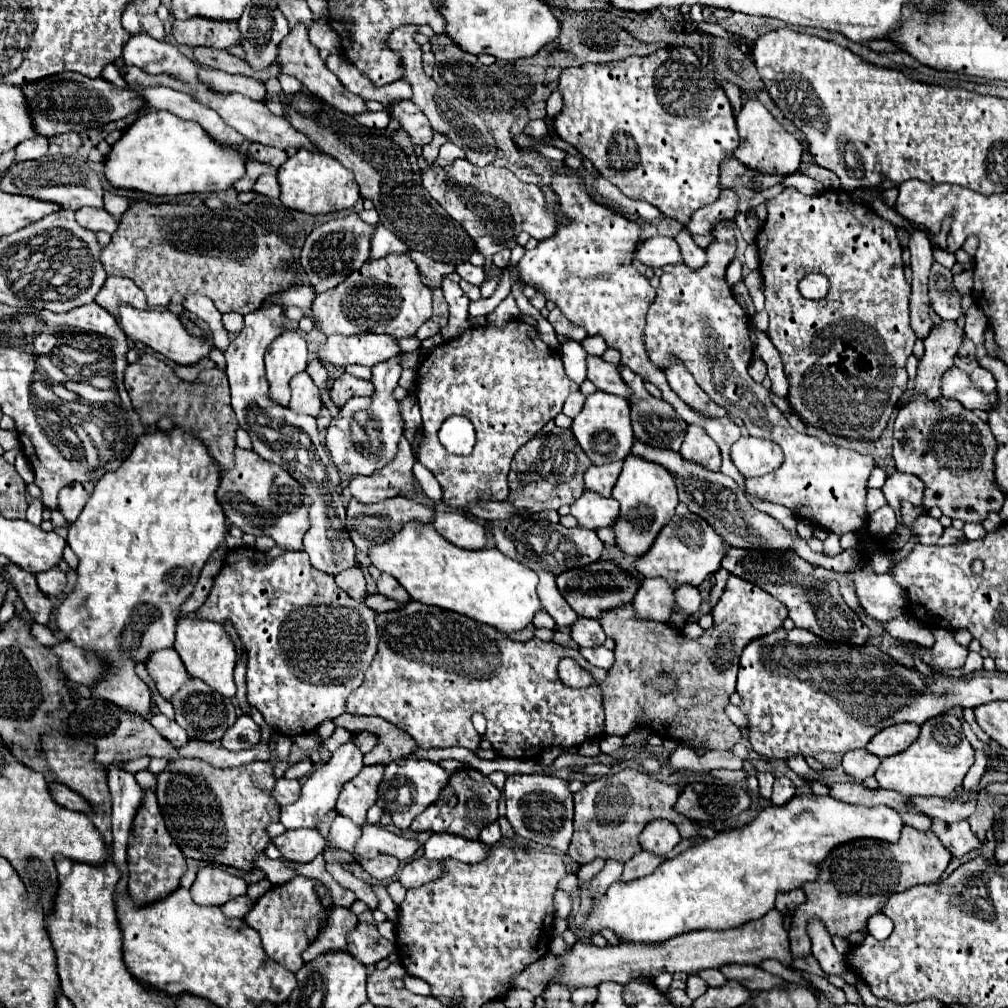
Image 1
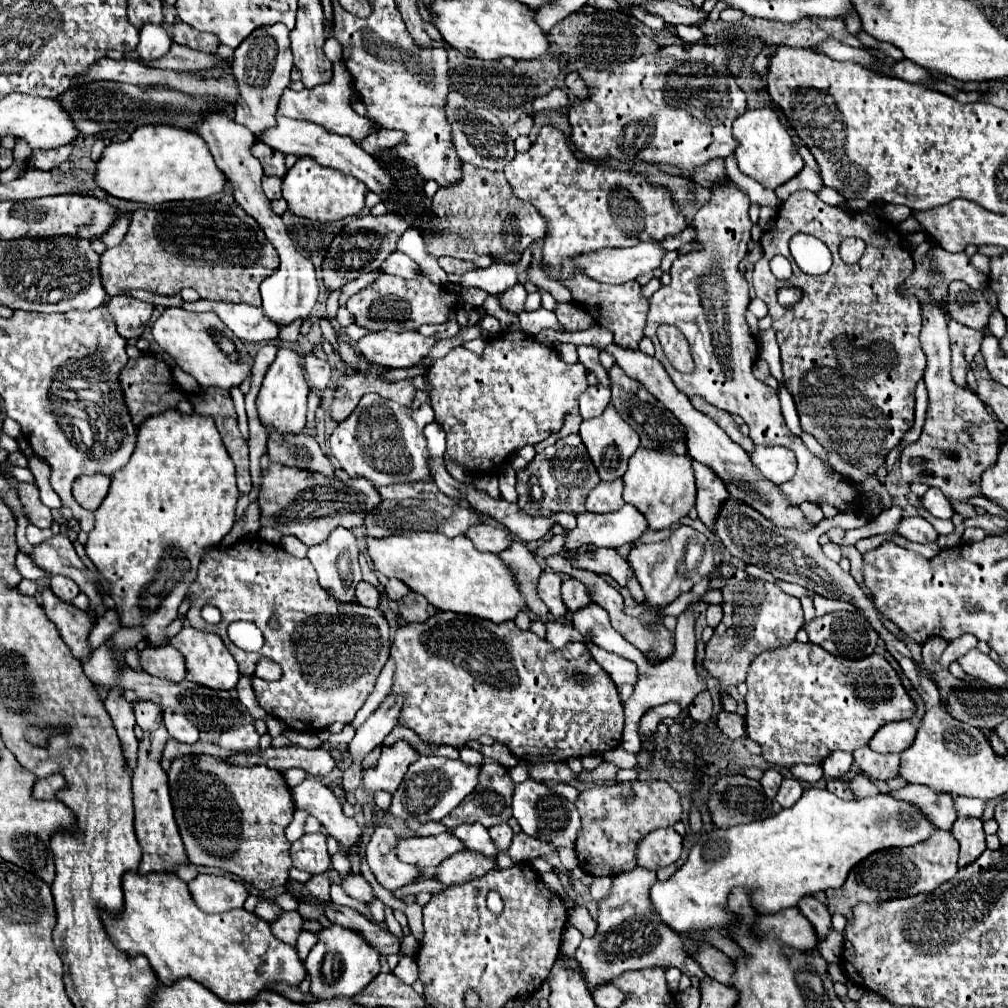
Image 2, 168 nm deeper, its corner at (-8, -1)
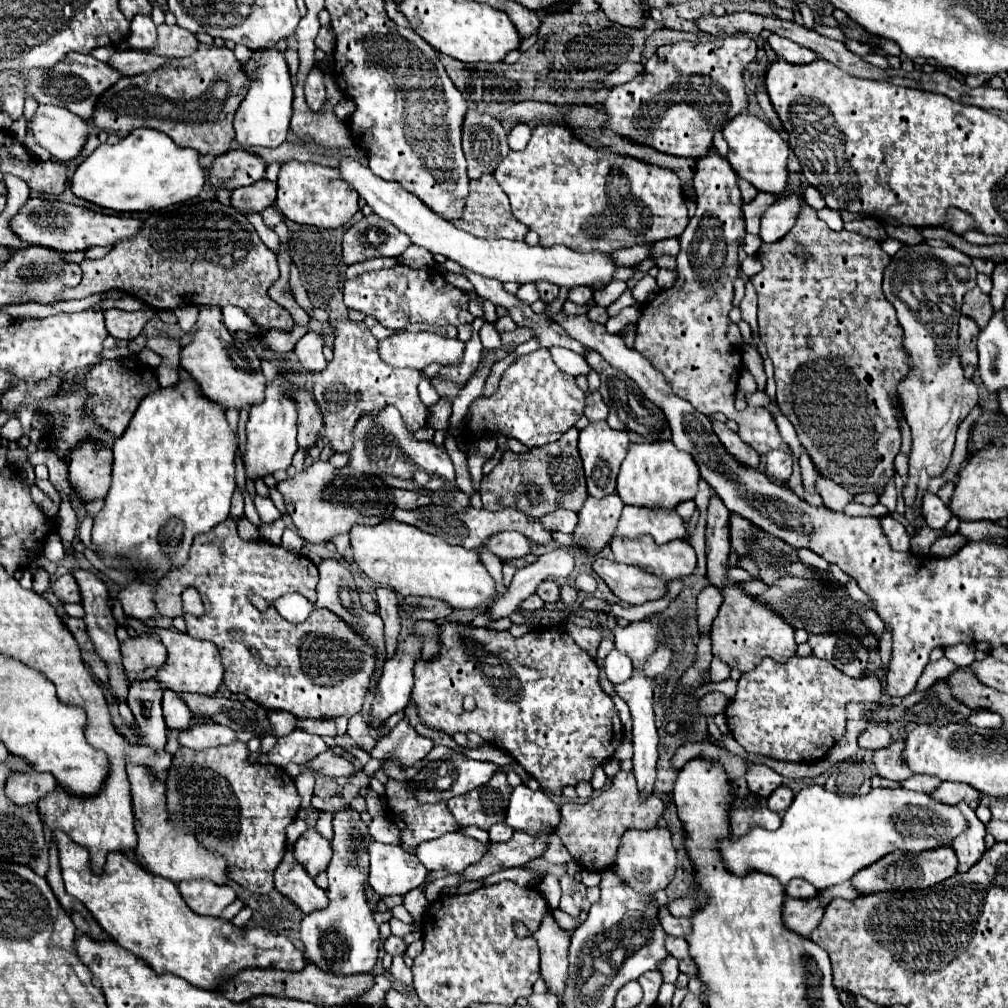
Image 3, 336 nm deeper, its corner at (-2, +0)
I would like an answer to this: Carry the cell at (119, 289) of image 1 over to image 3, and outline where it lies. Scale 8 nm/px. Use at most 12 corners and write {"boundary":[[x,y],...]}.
{"boundary":[[107,310],[107,330],[115,340],[141,334],[153,310]]}

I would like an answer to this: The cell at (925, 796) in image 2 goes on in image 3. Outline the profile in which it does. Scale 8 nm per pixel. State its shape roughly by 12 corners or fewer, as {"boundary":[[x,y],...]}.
{"boundary":[[943,782],[935,800],[959,804],[981,800],[983,794],[963,782]]}

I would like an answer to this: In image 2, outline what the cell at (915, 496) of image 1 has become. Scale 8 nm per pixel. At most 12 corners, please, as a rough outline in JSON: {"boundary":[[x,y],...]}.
{"boundary":[[929,487],[921,505],[939,519],[951,519],[947,497]]}

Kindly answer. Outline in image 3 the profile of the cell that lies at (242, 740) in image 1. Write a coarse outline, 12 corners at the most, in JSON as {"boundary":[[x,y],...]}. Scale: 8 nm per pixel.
{"boundary":[[193,724],[179,732],[179,744],[205,750],[229,744],[235,732],[227,726]]}

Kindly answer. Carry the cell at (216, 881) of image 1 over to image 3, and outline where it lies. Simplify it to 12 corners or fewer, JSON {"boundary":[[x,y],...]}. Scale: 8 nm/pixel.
{"boundary":[[209,880],[179,882],[187,906],[219,916],[237,898],[231,886]]}

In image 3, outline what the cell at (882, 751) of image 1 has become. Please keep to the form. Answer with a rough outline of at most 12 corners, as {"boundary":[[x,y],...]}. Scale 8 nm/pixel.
{"boundary":[[871,726],[859,734],[863,750],[879,750],[891,744],[891,732]]}

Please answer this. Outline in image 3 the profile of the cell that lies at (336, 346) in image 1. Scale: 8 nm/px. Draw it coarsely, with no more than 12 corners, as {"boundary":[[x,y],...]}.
{"boundary":[[401,330],[379,342],[395,368],[457,366],[465,344]]}

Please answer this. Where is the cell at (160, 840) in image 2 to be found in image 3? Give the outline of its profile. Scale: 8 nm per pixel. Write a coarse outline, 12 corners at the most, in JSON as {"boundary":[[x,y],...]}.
{"boundary":[[155,678],[133,682],[127,704],[141,742],[163,750],[167,728],[163,686]]}

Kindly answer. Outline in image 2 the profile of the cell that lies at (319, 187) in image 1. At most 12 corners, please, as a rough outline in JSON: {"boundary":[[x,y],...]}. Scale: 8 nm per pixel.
{"boundary":[[299,157],[283,179],[289,211],[321,223],[361,213],[367,187]]}

